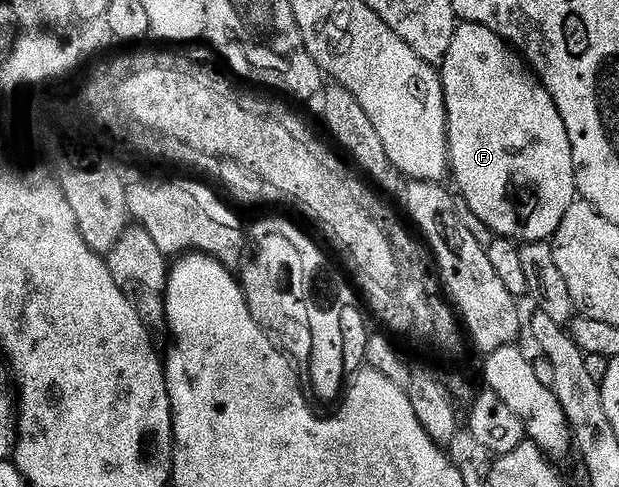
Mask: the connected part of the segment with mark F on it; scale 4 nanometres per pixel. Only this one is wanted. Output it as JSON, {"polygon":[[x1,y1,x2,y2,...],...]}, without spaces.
{"polygon":[[470,21,458,24,439,72,447,111,451,181,453,177,463,205,465,200,466,207,490,229,490,234,518,243,549,241,579,194,571,139,567,139,563,115,559,115,559,107,555,107,544,83,509,42]]}

